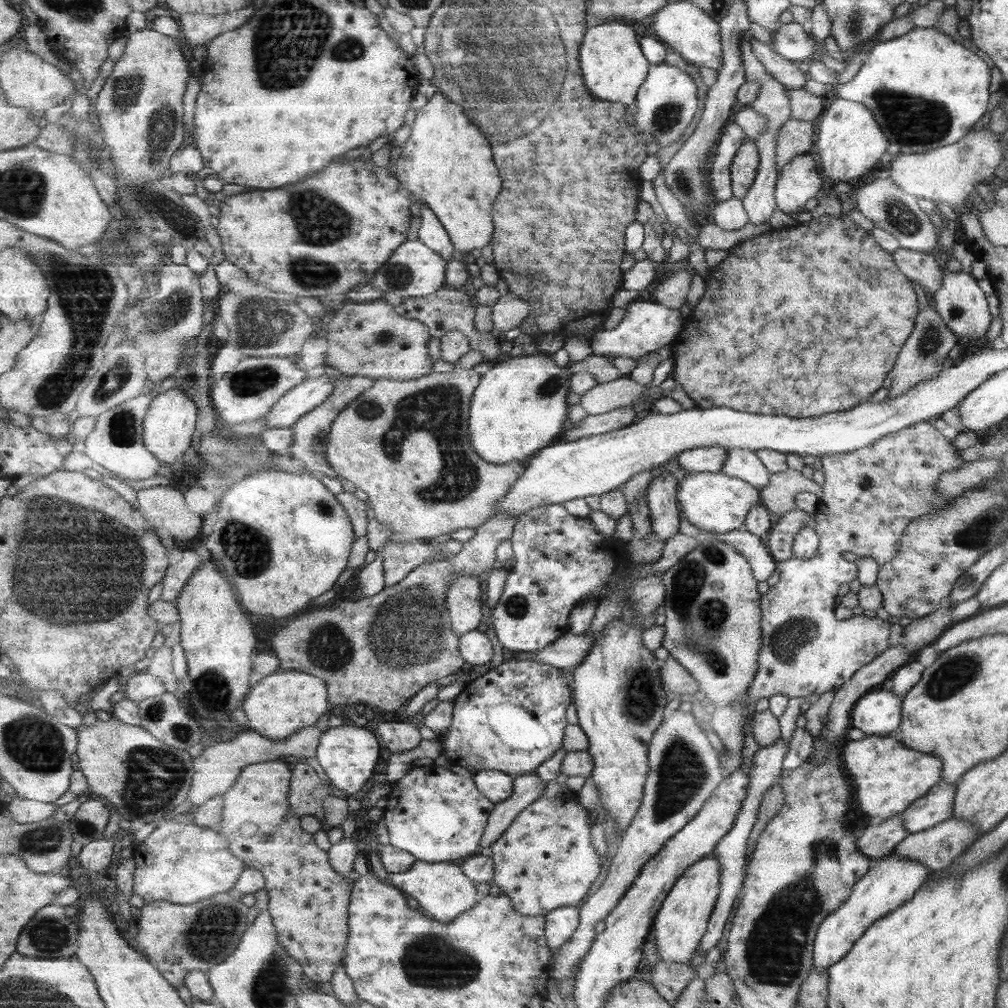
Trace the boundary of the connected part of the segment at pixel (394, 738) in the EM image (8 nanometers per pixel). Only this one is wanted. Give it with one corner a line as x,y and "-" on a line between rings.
386,722
380,726
380,734
386,746
397,753
415,750
423,742
420,727
407,722

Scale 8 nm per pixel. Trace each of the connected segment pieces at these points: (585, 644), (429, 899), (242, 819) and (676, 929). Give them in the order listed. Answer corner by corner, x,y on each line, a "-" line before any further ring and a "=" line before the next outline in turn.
566,634
556,643
535,653
536,661
555,668
578,669
595,646
596,636
=
418,859
408,872
390,873
392,884
407,895
413,896
422,909
446,924
453,923
464,912
472,910
481,902
478,883
464,872
463,866
452,863
433,863
=
281,759
254,763
244,767
244,771
242,771
242,775
240,775
236,785
234,785
234,787
225,794
226,808
224,808
224,820
222,820
221,825
217,827
217,830
228,836
228,839
230,839
230,849
232,849
238,857
242,857
242,859
246,861
247,868
254,867
258,870
262,869
262,872
266,874
266,880
268,881
267,890
271,896
268,909
272,913
274,922
277,926
278,940
284,944
284,948
290,952
290,956
294,956
294,958
302,964
302,968
304,968
307,978
310,978
317,983
332,982
336,971
342,965
342,960
346,960
347,948
349,947
351,934
350,906
352,904
352,895
354,893
355,884
352,878
348,879
348,877
344,877
342,873
338,872
338,869
336,869
333,865
329,851
322,850
322,848
316,844
314,834
309,833
307,830
302,828
301,817
294,812
294,808
292,808
292,804
290,802
293,778
294,767
=
714,851
690,866
688,872
682,876
676,887
670,892
658,918
654,923
653,935
658,940
660,956
664,962
678,962
691,965
692,958
698,952
700,940
707,930
707,924
718,900
720,879
720,864
714,856

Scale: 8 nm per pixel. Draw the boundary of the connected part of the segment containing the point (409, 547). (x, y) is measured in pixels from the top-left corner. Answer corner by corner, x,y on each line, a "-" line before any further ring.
425,541
408,544
387,544
382,550
385,560
387,587
392,588
406,580
418,567
432,559
436,553

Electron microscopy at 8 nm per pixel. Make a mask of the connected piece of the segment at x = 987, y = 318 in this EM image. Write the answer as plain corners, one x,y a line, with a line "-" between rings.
963,271
945,274
942,286
938,292
931,294
934,309
942,317
944,324
958,336
959,340
970,338
978,340
982,338
992,322
992,314
988,311
986,295
980,289
978,280
965,274

